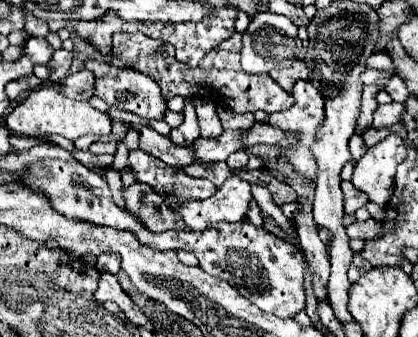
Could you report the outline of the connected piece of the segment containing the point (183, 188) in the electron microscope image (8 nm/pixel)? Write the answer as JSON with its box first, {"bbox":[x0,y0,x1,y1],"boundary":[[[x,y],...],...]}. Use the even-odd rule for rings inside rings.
{"bbox":[127,149,217,199],"boundary":[[[141,149],[129,151],[127,169],[137,173],[139,183],[151,185],[157,193],[173,193],[175,197],[193,197],[193,199],[207,199],[211,197],[217,187],[207,179],[195,179],[185,175],[181,169],[169,167],[163,161],[157,161],[149,153]]]}

